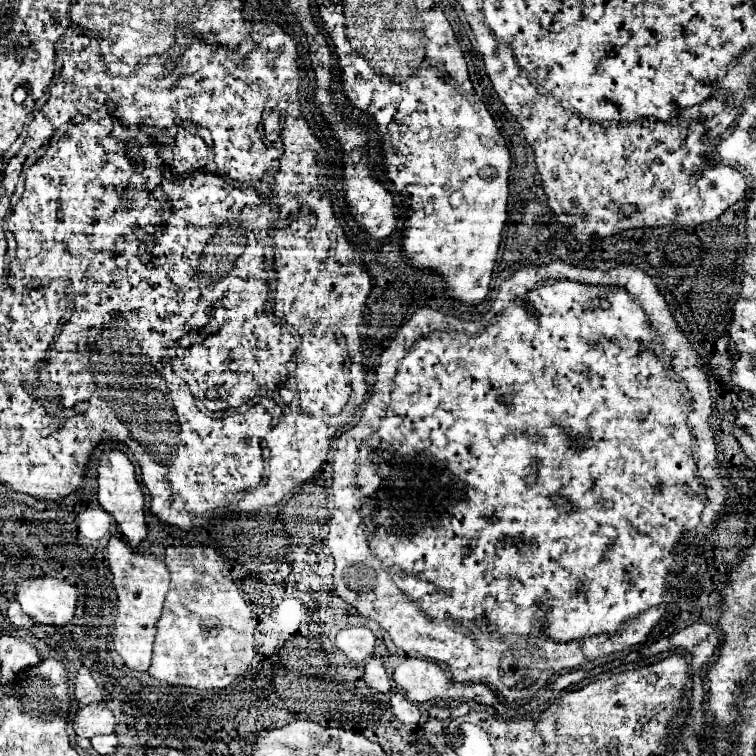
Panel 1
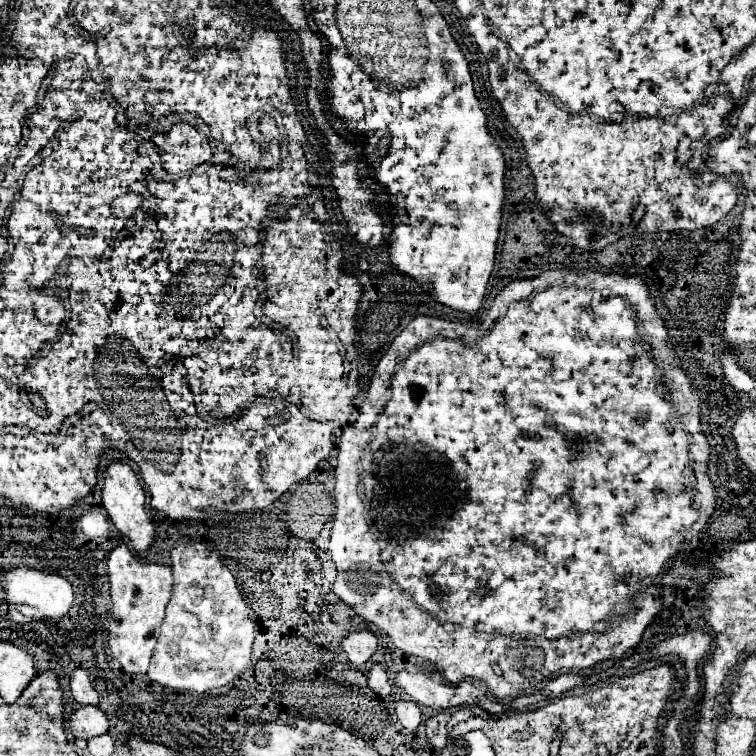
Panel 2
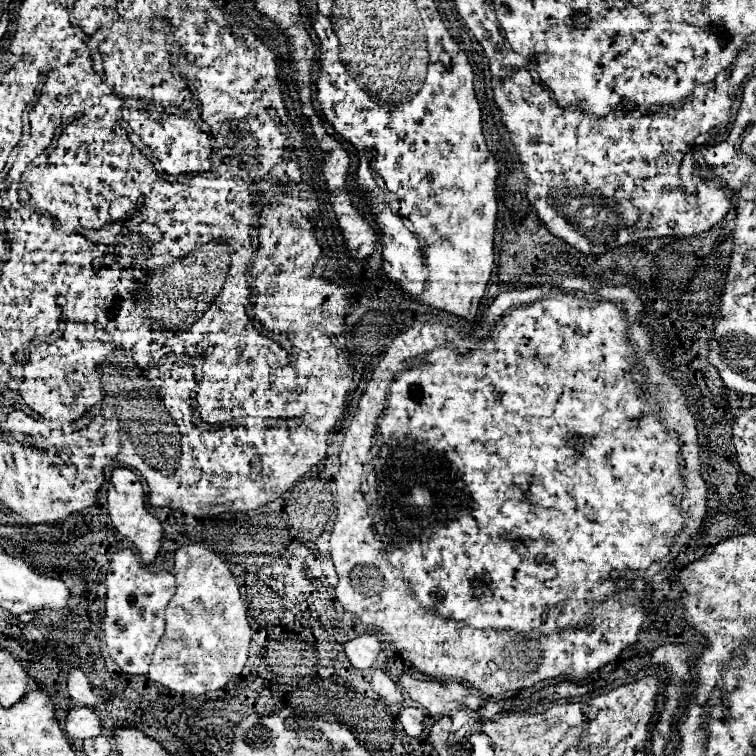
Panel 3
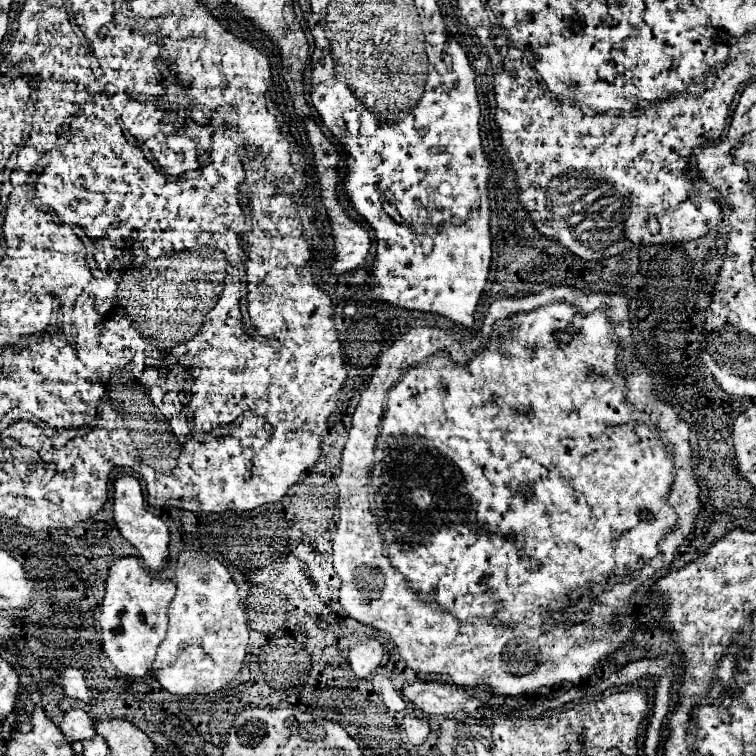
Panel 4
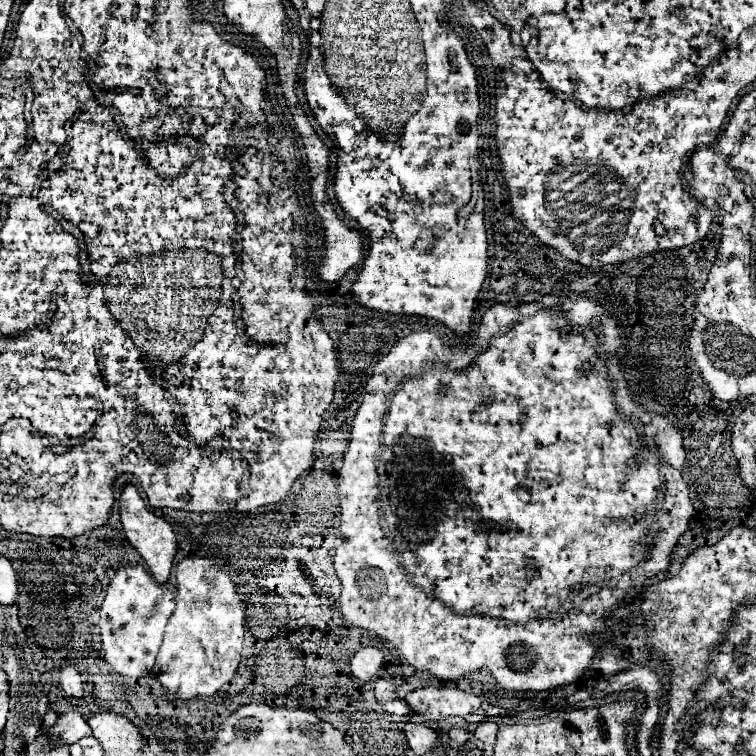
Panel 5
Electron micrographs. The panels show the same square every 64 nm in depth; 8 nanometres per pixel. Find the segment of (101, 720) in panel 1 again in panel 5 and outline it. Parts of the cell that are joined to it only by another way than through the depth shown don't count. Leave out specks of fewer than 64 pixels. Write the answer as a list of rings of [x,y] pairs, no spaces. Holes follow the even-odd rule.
[[[68,712],[58,716],[58,722],[52,726],[52,732],[56,732],[56,736],[60,736],[60,740],[64,740],[66,744],[74,744],[84,736],[92,736],[90,726],[80,712]]]

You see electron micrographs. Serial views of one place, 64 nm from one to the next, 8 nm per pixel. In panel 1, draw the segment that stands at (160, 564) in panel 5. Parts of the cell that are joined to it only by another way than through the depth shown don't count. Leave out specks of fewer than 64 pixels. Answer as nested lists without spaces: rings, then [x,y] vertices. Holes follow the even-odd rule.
[[[110,448],[110,450],[104,450],[100,454],[96,484],[98,484],[98,502],[100,502],[100,506],[114,516],[114,520],[118,522],[118,526],[120,526],[122,534],[126,536],[128,544],[138,546],[138,542],[144,540],[146,534],[148,534],[146,520],[144,520],[144,496],[142,496],[142,490],[136,482],[134,466],[120,448]]]

